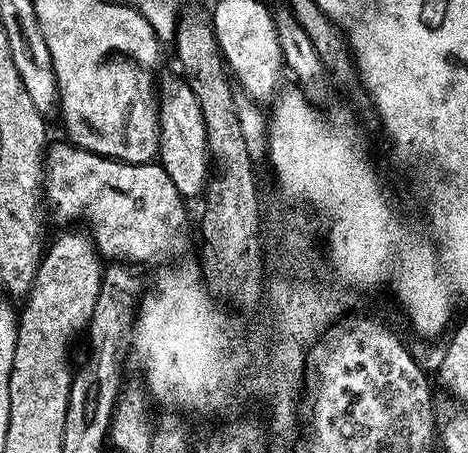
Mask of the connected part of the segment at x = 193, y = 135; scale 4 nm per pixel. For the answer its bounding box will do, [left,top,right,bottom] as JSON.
[157,76,212,199]

